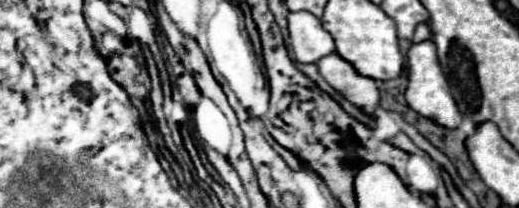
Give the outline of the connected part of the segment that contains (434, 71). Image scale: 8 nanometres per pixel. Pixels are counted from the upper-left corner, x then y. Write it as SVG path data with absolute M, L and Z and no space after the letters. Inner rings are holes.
M423 41L423 43L411 45L411 49L407 53L407 61L409 61L409 85L405 91L407 105L413 111L417 111L421 117L435 121L441 127L447 127L447 129L459 127L461 125L461 113L457 109L457 103L453 101L453 95L449 93L449 83L445 81L445 75L441 71L439 61L437 61L433 41Z

